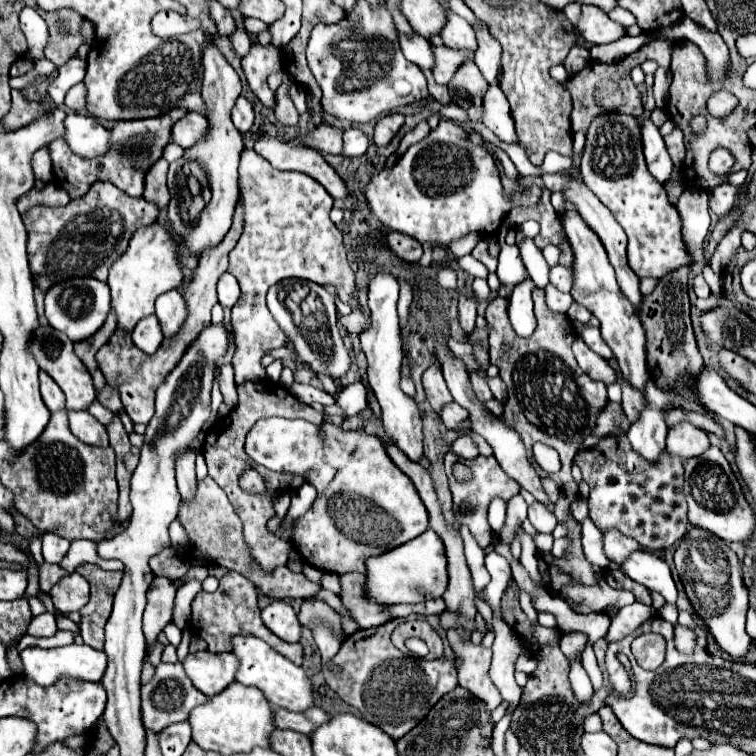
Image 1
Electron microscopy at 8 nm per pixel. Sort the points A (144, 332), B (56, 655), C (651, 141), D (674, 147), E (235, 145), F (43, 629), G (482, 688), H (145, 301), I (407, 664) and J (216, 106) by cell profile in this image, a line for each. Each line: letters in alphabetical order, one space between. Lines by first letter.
A
B
C
D
E J
F
G
H
I

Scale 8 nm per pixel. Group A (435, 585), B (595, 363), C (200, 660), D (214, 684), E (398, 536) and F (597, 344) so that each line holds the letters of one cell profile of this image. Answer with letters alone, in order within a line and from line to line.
A
B
C D
E
F

